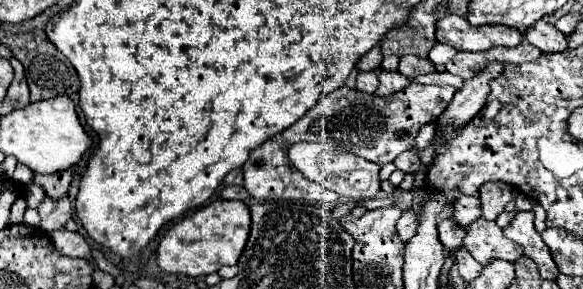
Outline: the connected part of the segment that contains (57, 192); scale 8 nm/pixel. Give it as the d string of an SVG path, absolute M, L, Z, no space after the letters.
M65 170L63 174L35 174L33 182L39 184L47 196L51 198L61 198L67 194L69 184L71 184L71 170Z

